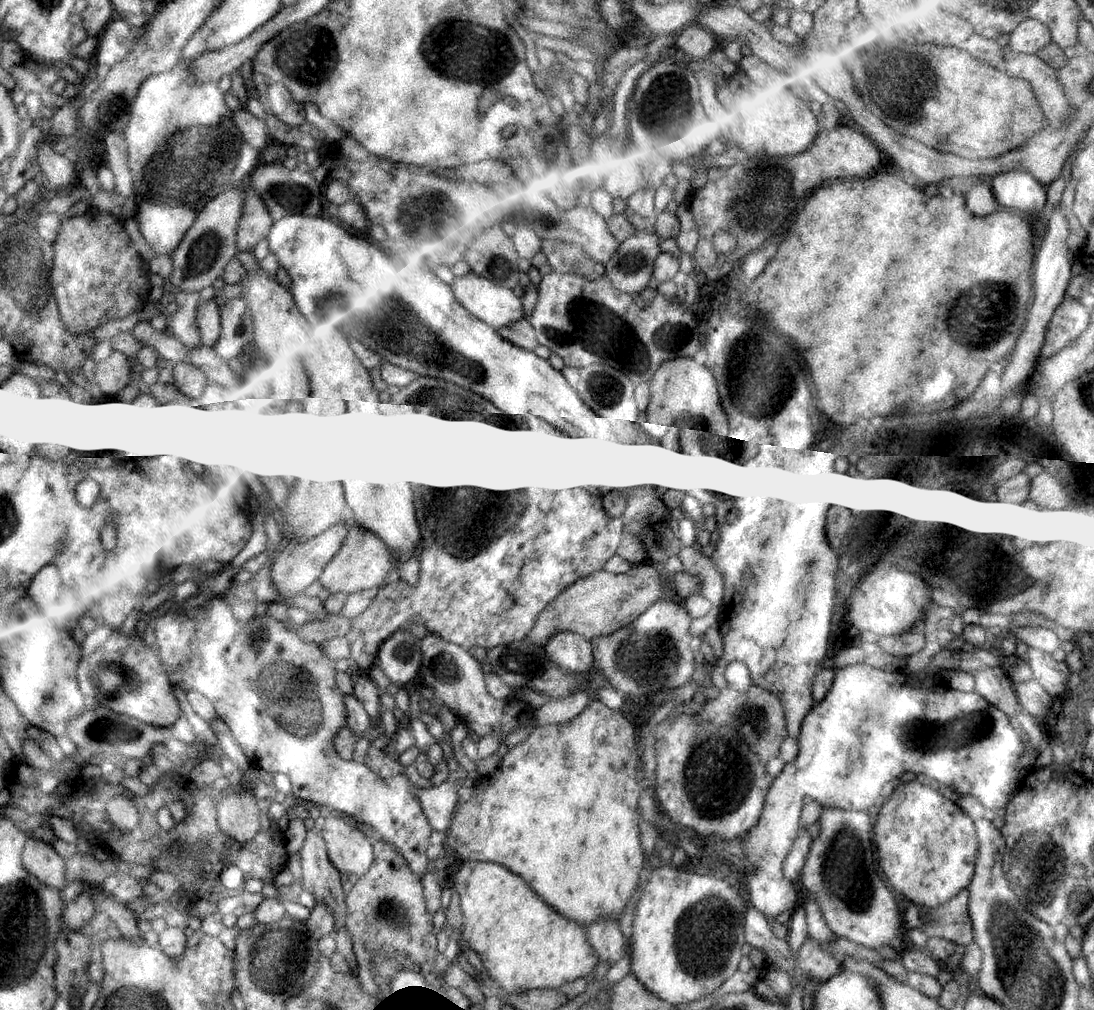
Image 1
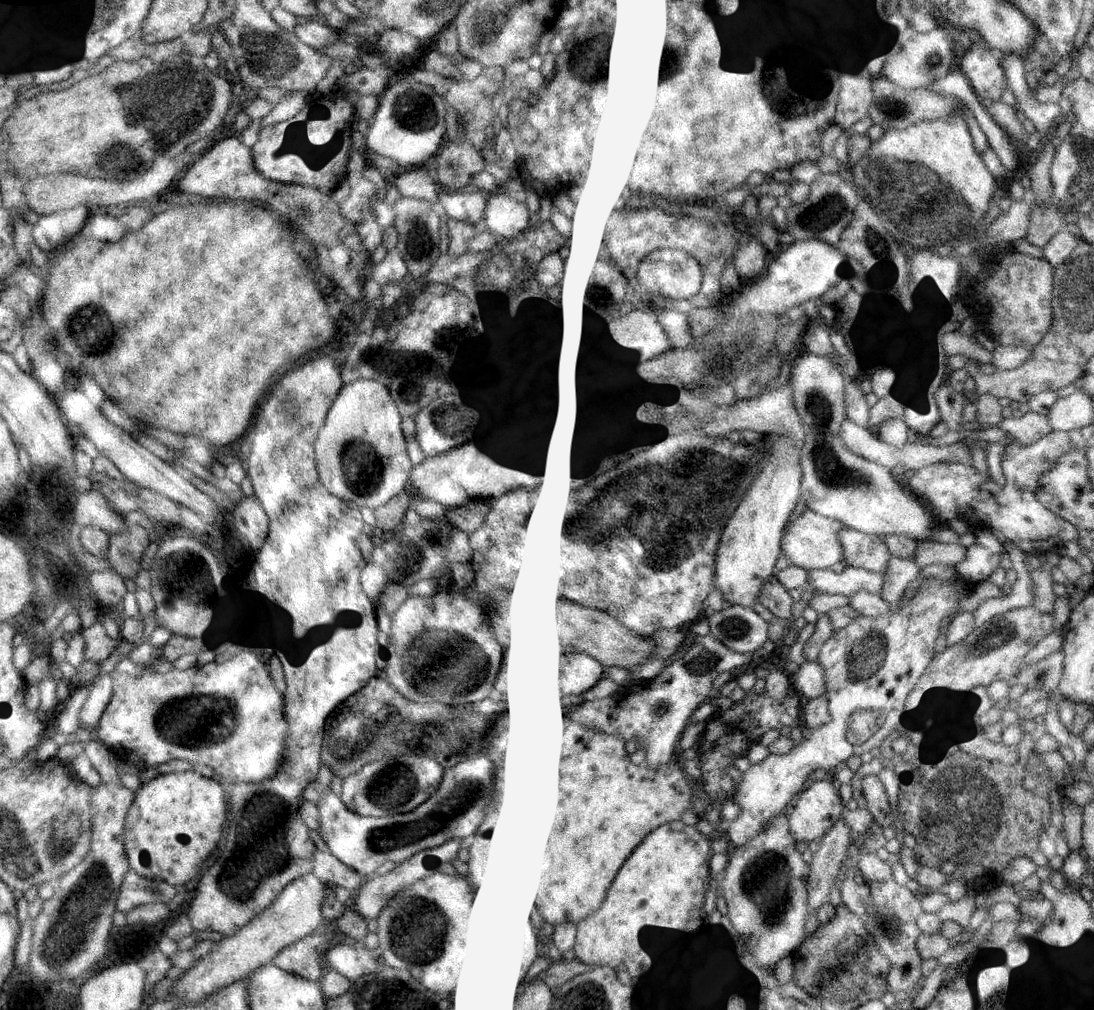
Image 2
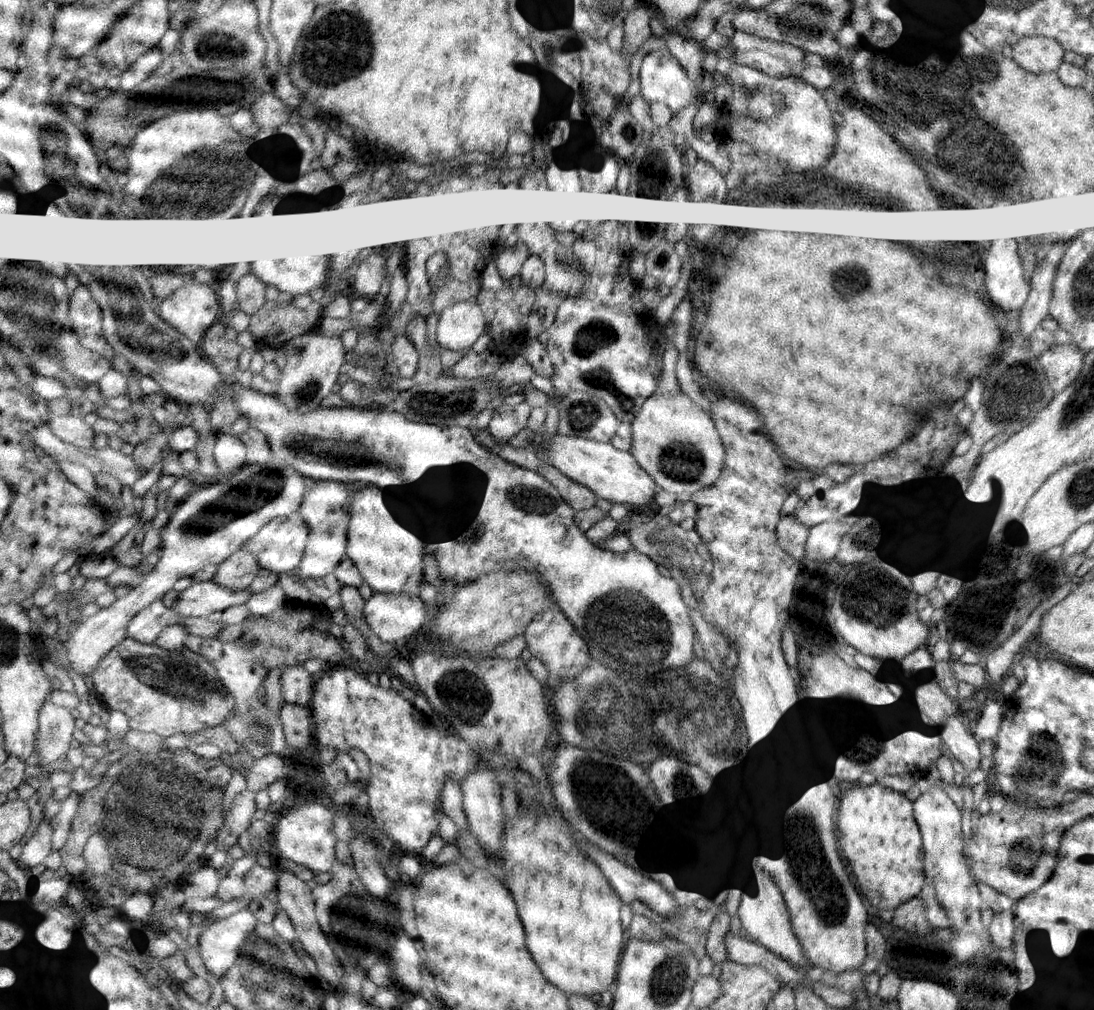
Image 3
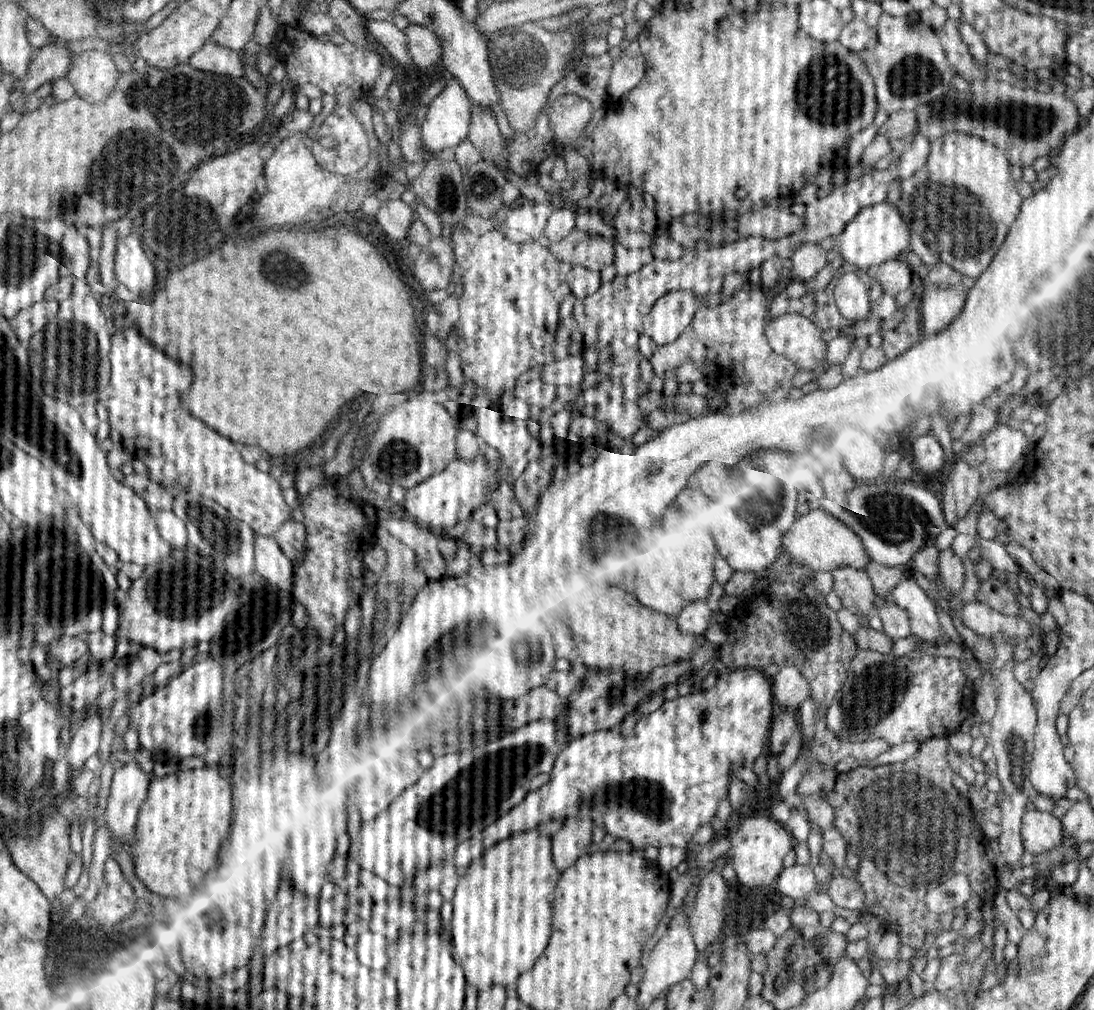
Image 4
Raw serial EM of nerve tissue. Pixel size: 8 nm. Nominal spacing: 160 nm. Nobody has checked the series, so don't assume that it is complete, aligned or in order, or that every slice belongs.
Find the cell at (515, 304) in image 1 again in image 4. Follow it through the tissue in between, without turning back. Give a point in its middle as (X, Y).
(669, 316)

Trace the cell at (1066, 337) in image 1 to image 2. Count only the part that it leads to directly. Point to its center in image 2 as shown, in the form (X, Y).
(0, 325)

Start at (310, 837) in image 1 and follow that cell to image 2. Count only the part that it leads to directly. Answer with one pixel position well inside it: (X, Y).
(826, 865)

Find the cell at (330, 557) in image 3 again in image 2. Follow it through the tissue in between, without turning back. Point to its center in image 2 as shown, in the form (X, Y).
(848, 582)

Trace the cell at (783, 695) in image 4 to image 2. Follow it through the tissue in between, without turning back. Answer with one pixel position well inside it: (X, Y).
(808, 681)

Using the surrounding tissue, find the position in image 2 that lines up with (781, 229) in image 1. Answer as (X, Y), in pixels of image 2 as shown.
(282, 242)

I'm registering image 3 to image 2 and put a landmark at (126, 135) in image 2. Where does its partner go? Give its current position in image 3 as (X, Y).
(962, 116)

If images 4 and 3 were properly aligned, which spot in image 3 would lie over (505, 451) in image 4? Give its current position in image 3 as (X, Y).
(577, 454)

